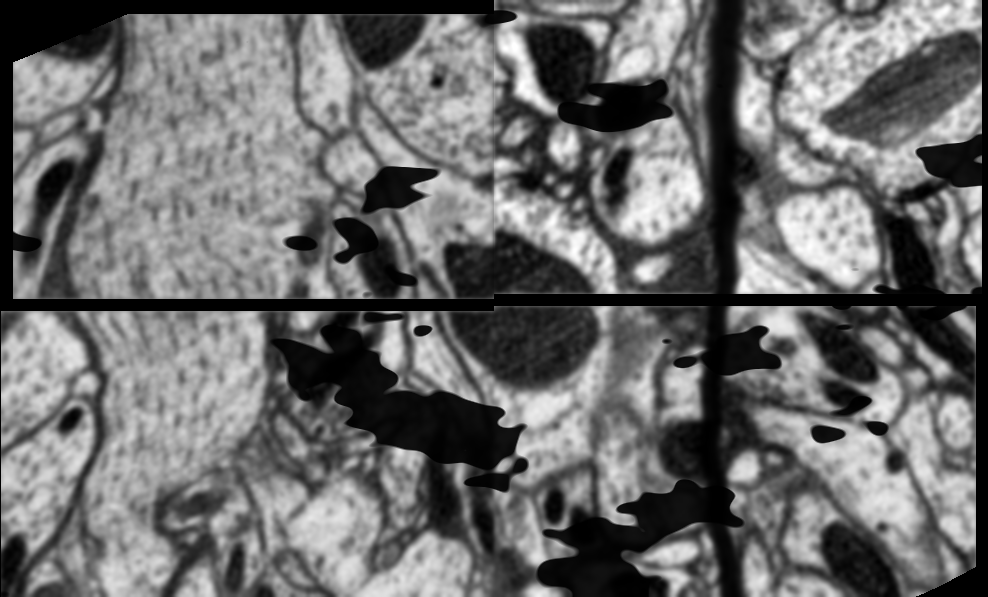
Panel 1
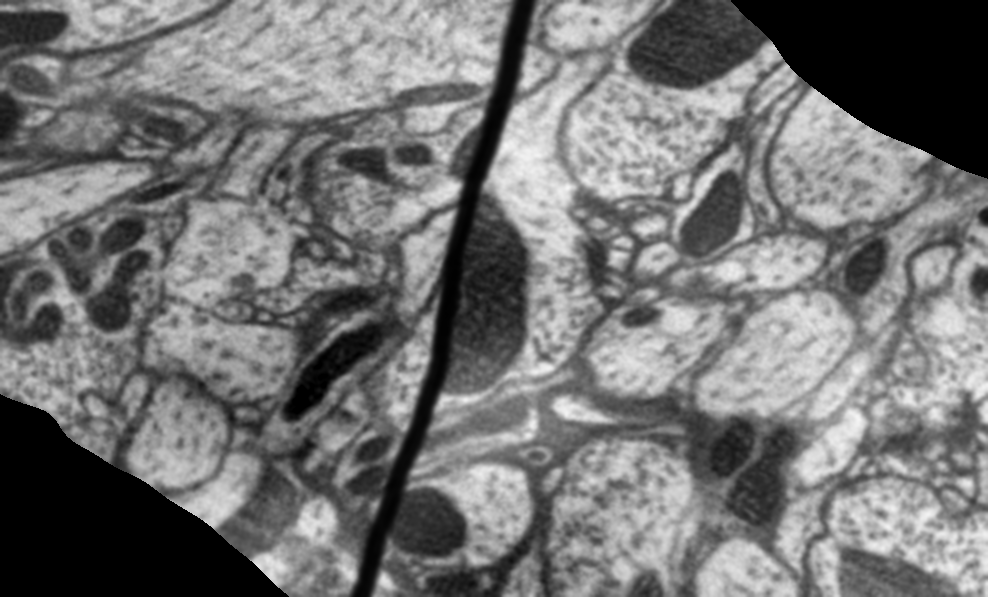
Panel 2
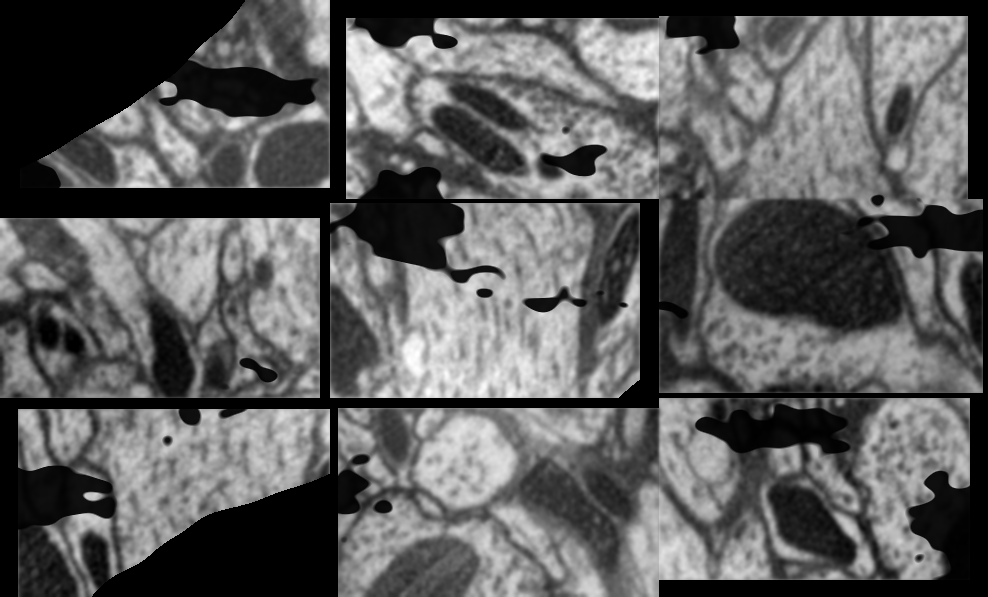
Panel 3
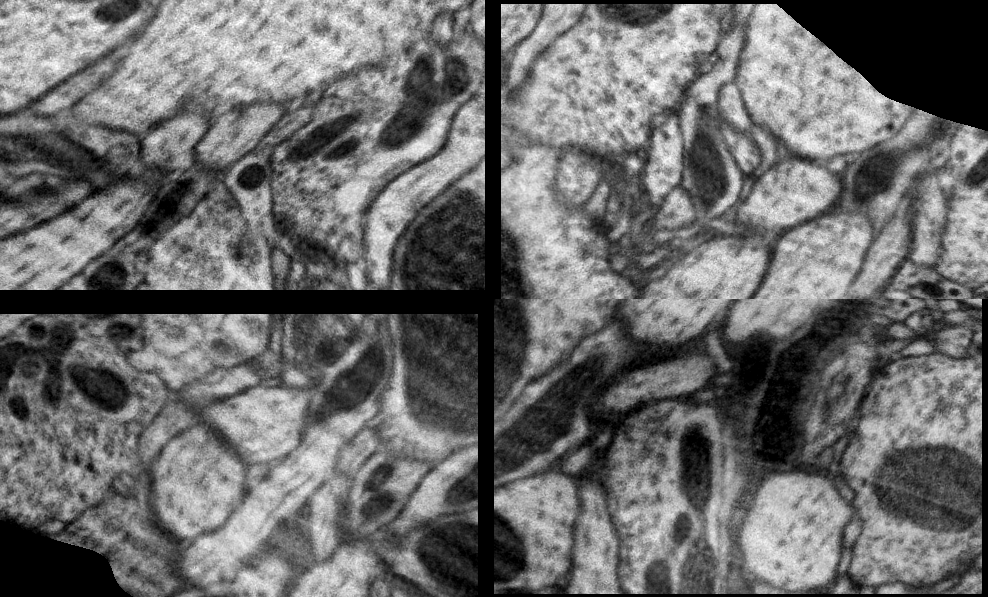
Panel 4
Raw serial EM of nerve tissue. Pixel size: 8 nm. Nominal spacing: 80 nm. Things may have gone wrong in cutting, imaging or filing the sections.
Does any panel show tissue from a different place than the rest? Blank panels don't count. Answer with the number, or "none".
none

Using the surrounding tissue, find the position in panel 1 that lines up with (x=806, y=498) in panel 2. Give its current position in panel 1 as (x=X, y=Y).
(x=770, y=126)

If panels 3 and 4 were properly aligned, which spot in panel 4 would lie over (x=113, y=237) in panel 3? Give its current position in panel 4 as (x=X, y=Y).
(x=249, y=501)

